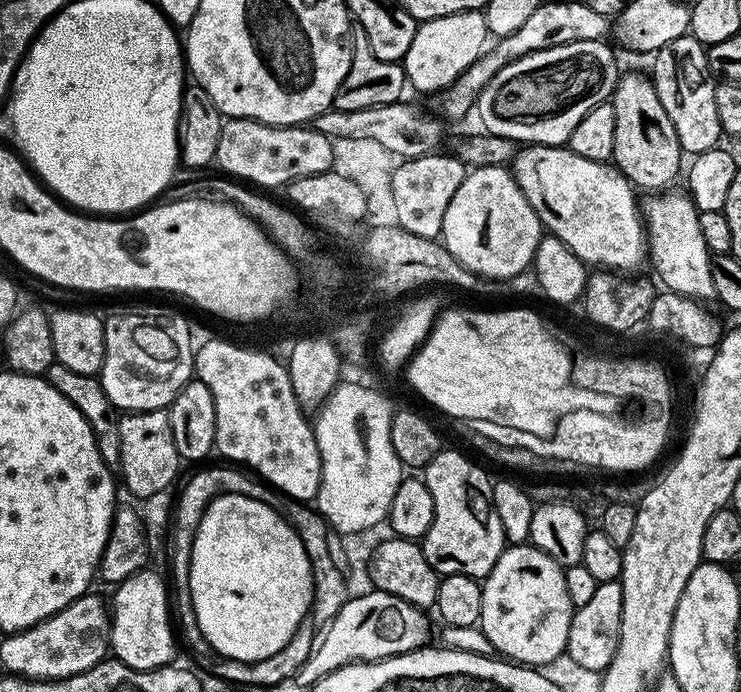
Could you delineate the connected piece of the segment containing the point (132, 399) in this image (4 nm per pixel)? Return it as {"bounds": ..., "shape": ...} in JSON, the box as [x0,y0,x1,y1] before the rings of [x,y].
{"bounds":[98,312,194,413],"shape":[[[116,312],[104,320],[106,354],[104,365],[98,374],[100,385],[106,390],[106,398],[121,413],[149,412],[167,409],[181,388],[194,376],[194,343],[188,320],[176,312],[165,316],[143,316],[140,312]]]}

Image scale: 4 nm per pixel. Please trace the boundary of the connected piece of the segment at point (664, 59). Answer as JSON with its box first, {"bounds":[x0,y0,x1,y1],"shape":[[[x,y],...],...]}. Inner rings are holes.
{"bounds":[650,34,722,154],"shape":[[[690,34],[674,38],[655,53],[650,71],[650,79],[658,90],[658,99],[662,101],[662,110],[674,122],[678,142],[685,153],[695,154],[717,147],[721,143],[722,133],[718,122],[718,106],[714,106],[714,90],[717,81],[708,68],[708,54],[705,45],[700,44]]]}

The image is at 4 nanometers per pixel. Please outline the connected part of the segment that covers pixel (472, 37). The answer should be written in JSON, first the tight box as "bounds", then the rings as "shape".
{"bounds":[402,10,489,93],"shape":[[[480,10],[455,12],[423,21],[417,27],[414,42],[410,42],[410,50],[406,50],[402,61],[407,83],[411,87],[413,84],[420,92],[443,93],[475,60],[484,55],[489,40],[488,23]]]}

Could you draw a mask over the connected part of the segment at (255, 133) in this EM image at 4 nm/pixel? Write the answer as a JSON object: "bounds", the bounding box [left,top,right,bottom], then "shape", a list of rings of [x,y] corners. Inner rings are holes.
{"bounds":[214,116,333,190],"shape":[[[234,116],[225,119],[220,125],[214,164],[224,171],[221,173],[237,181],[247,182],[264,190],[272,190],[268,188],[280,190],[292,180],[303,176],[333,171],[332,142],[331,138],[319,132],[314,126],[263,124],[257,120]]]}

